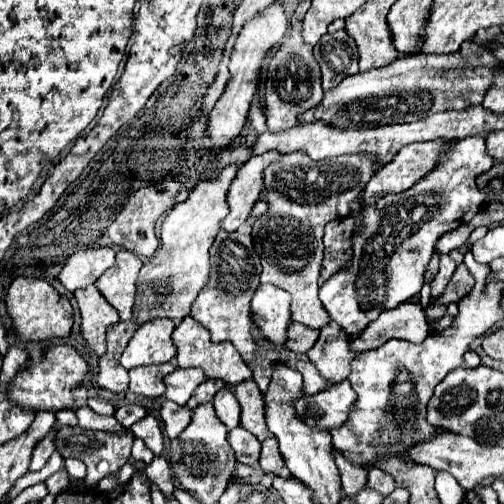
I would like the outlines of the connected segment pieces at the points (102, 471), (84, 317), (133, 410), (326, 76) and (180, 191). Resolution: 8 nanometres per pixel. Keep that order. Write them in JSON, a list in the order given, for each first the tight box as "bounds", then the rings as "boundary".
[{"bounds":[57,427,133,487],"boundary":[[[59,427],[57,433],[57,451],[67,459],[67,457],[77,457],[87,465],[87,477],[85,483],[89,487],[95,487],[103,477],[115,473],[119,467],[123,467],[131,455],[131,443],[133,443],[133,433],[123,431],[123,433],[103,433],[103,431],[85,431],[81,427]]]},{"bounds":[75,285,119,357],"boundary":[[[87,285],[87,289],[77,289],[75,299],[81,311],[81,333],[87,345],[101,357],[105,349],[105,331],[109,325],[119,321],[115,307],[99,293],[97,285]]]},{"bounds":[115,405,147,429],"boundary":[[[123,405],[123,407],[119,407],[115,411],[115,418],[124,429],[129,429],[135,421],[143,419],[145,415],[147,415],[147,409],[139,407],[139,405]]]},{"bounds":[313,30,359,91],"boundary":[[[340,30],[334,34],[326,34],[313,49],[315,59],[321,67],[325,91],[333,89],[339,81],[343,81],[343,77],[359,71],[355,65],[355,57],[357,57],[355,43],[348,41],[346,31]]]},{"bounds":[107,181,189,257],"boundary":[[[163,181],[163,183],[139,189],[137,193],[133,193],[129,197],[127,205],[121,209],[121,213],[115,217],[115,221],[109,225],[109,229],[107,229],[109,239],[113,241],[113,245],[123,247],[139,257],[151,257],[159,245],[157,235],[153,233],[153,225],[165,211],[169,211],[179,201],[185,201],[187,197],[189,197],[189,189],[179,181]]]}]

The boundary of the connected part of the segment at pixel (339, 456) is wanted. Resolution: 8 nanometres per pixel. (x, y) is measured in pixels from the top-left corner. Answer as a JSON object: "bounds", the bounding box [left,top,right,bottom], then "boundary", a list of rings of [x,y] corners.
{"bounds":[335,453,367,493],"boundary":[[[335,453],[335,463],[339,467],[339,475],[341,475],[341,483],[343,483],[343,491],[353,491],[357,493],[367,483],[367,470],[355,463],[349,463],[347,457],[343,457],[343,453]]]}

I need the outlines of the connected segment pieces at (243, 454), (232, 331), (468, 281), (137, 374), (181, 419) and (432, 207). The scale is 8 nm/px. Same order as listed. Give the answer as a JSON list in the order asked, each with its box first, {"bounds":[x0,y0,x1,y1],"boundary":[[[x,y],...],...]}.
[{"bounds":[229,427,259,467],"boundary":[[[235,427],[229,431],[229,443],[235,451],[235,457],[239,463],[255,467],[259,461],[259,439],[255,439],[249,431],[243,427]]]},{"bounds":[191,229,327,395],"boundary":[[[225,229],[219,231],[219,235],[215,237],[215,243],[211,247],[209,281],[203,287],[203,291],[199,293],[199,297],[193,301],[191,317],[211,333],[213,343],[231,341],[235,345],[241,359],[251,367],[253,379],[263,393],[267,391],[267,385],[271,381],[271,363],[273,361],[285,361],[289,367],[303,373],[305,395],[313,395],[317,391],[325,389],[327,383],[323,381],[321,373],[317,373],[319,369],[315,369],[315,365],[311,365],[311,359],[307,355],[297,355],[297,353],[291,353],[291,349],[287,349],[285,345],[271,345],[271,341],[263,341],[259,327],[255,325],[255,315],[251,313],[251,297],[253,297],[255,289],[259,287],[259,275],[261,275],[261,261],[253,249],[251,235],[243,235],[239,231],[225,233]]]},{"bounds":[431,263,475,305],"boundary":[[[461,263],[457,265],[449,285],[445,287],[445,293],[437,299],[431,301],[431,305],[449,305],[449,303],[457,303],[459,299],[463,299],[471,289],[473,289],[475,281],[473,281],[473,275],[467,271],[467,267]]]},{"bounds":[129,363,175,397],"boundary":[[[163,363],[163,365],[145,365],[145,367],[135,367],[129,371],[129,391],[145,397],[161,397],[165,393],[163,377],[167,373],[175,371],[173,363]]]},{"bounds":[161,401,191,439],"boundary":[[[165,401],[161,407],[161,419],[165,423],[165,431],[169,439],[177,437],[191,421],[191,411],[187,407],[175,405],[173,401]]]},{"bounds":[319,135,495,337],"boundary":[[[475,135],[463,141],[449,141],[439,153],[439,159],[445,161],[445,165],[441,165],[445,169],[435,169],[429,175],[429,189],[425,185],[415,185],[403,193],[385,193],[377,197],[375,205],[363,203],[363,229],[357,229],[351,237],[353,257],[349,265],[319,289],[319,299],[329,317],[351,337],[357,337],[381,311],[393,309],[415,297],[425,283],[423,275],[437,239],[469,223],[479,207],[485,205],[487,195],[475,185],[477,175],[489,171],[495,163],[487,153],[485,137]]]}]

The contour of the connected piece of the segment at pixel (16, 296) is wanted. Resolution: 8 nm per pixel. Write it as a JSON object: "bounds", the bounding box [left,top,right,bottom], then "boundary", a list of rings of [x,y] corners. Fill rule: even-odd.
{"bounds":[7,277,73,341],"boundary":[[[17,277],[9,291],[7,291],[7,311],[13,319],[15,333],[19,335],[19,341],[45,341],[45,339],[55,339],[55,337],[65,337],[69,335],[73,327],[73,307],[69,299],[57,293],[57,289],[39,277]]]}

